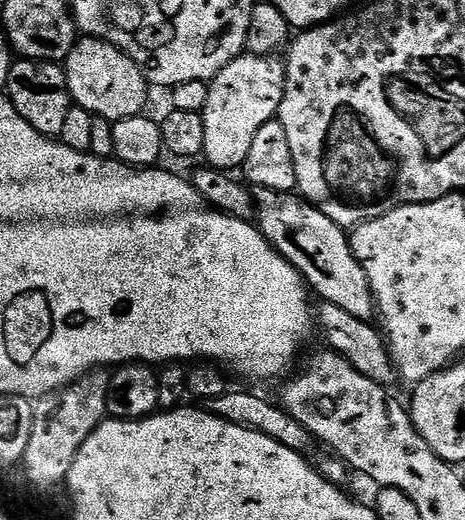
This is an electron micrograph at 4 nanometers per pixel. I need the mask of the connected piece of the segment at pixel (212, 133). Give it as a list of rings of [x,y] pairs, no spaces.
[[[242,54],[236,56],[219,75],[213,77],[209,84],[209,97],[205,103],[205,111],[200,113],[204,127],[204,159],[208,167],[222,170],[240,169],[244,165],[247,154],[251,150],[251,142],[259,129],[267,126],[267,122],[275,119],[279,110],[279,102],[283,102],[285,93],[285,62],[280,55],[254,56]]]

